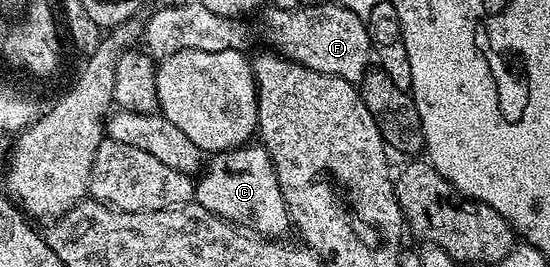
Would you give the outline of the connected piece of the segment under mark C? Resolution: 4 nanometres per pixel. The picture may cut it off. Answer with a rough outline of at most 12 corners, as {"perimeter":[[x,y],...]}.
{"perimeter":[[261,144],[212,153],[193,200],[283,240],[291,217]]}

